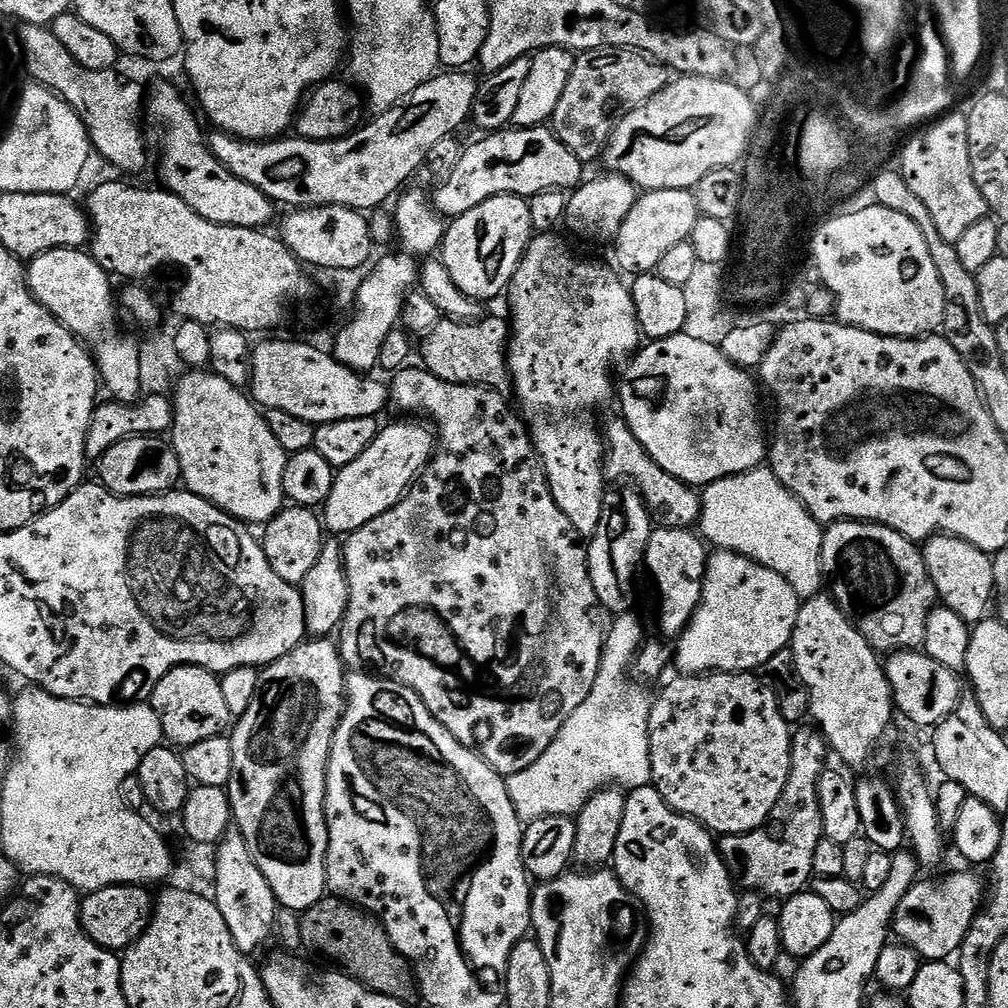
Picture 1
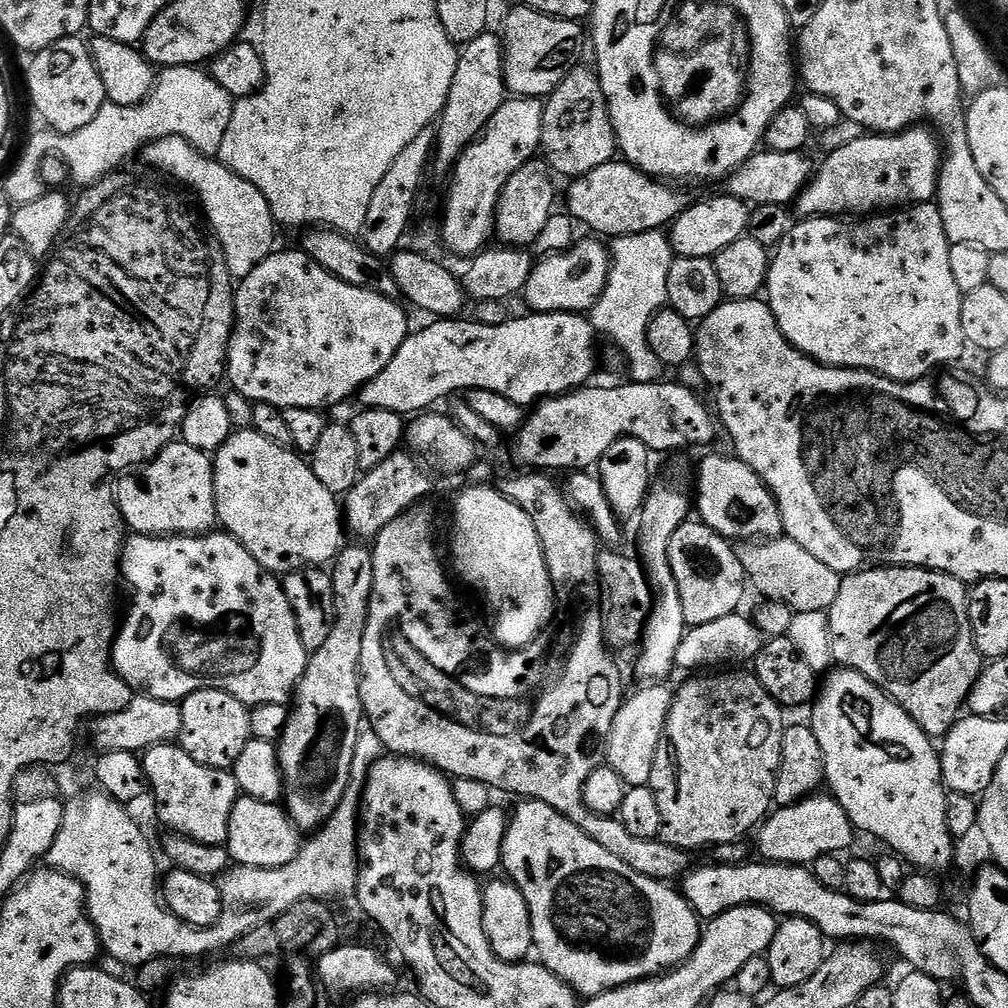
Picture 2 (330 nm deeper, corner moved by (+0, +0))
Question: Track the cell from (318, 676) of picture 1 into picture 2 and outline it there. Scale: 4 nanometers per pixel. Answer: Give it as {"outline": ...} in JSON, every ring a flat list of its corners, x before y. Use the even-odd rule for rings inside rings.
{"outline":[[362,544,357,545,345,545,331,565,336,620,332,624,330,638,326,638,322,650,311,653,308,669,304,671,304,676,296,687,288,721,278,741,280,775,284,777,282,804,293,823,304,834,311,834,321,828,342,802,350,782,350,766,354,762,354,750,358,746,358,738,362,735,360,723,363,725,366,720,364,707,360,701,360,655,374,582,374,562,371,549]]}

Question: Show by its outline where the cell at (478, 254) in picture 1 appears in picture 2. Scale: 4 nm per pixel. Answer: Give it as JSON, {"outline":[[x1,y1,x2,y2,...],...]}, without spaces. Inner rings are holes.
{"outline":[[533,158,517,170,508,179,496,207,495,235,500,236,499,243,504,246,527,249,535,245,542,226,554,215,556,188,552,185,554,173,543,159]]}

